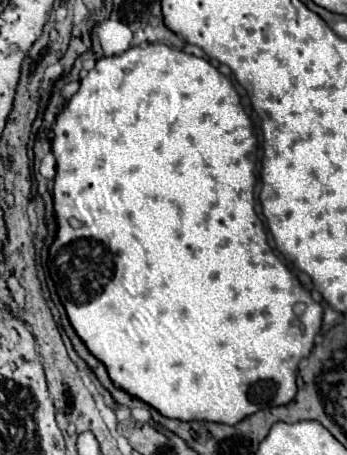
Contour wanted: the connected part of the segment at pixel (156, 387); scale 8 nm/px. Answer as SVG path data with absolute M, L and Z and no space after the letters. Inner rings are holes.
M141 44L141 46L135 46L135 48L129 48L129 50L125 50L125 52L123 52L123 54L119 54L119 56L103 56L103 58L99 58L99 60L97 60L97 62L95 62L95 66L93 66L93 68L91 68L91 70L89 70L89 72L87 72L87 74L85 74L85 76L83 76L83 80L81 80L81 86L79 86L79 90L77 90L77 92L75 92L75 94L73 94L73 96L71 96L71 100L69 100L69 102L67 102L67 104L65 104L65 108L63 108L63 110L61 110L61 114L59 114L59 116L57 116L57 122L55 122L55 128L53 128L53 132L55 132L55 138L53 138L53 144L51 144L51 146L53 146L53 154L55 154L55 158L57 158L57 176L55 176L55 184L53 184L53 202L55 202L55 216L57 216L57 224L59 224L59 232L57 232L57 238L55 238L55 242L53 242L53 246L51 246L51 250L49 250L49 272L51 272L51 278L53 278L53 282L55 282L55 286L57 286L57 292L59 292L59 298L61 298L61 302L63 302L63 304L65 304L65 310L67 310L67 314L69 314L69 320L71 320L71 324L73 324L73 328L75 328L75 330L77 330L77 334L79 334L79 336L81 336L81 340L83 340L83 342L85 342L85 346L87 346L87 348L89 348L89 352L91 352L91 354L93 354L93 356L97 356L97 358L99 358L99 360L101 360L101 362L103 362L103 364L105 364L105 368L107 368L107 372L109 372L109 376L111 376L111 380L113 380L113 384L115 384L115 386L117 386L117 388L123 388L123 390L125 390L125 392L129 392L129 394L131 394L131 396L137 396L137 398L141 398L141 400L143 400L143 402L147 402L147 404L151 404L151 406L153 406L153 408L157 408L157 410L159 410L159 412L161 412L161 414L163 414L163 416L167 416L167 418L177 418L177 420L185 420L185 422L189 422L189 420L207 420L207 422L221 422L221 424L237 424L237 420L243 420L243 418L245 418L245 416L249 416L249 414L255 414L255 412L257 412L257 410L263 410L263 408L271 408L271 406L281 406L281 404L287 404L287 402L289 402L289 400L293 400L293 396L295 396L295 394L297 394L297 384L295 384L295 378L297 378L297 366L299 366L299 360L301 360L301 358L307 358L307 356L309 356L309 352L311 352L311 348L313 348L313 340L315 340L315 336L317 336L317 332L319 332L319 328L321 328L321 318L323 318L323 308L321 308L321 304L317 304L317 302L315 302L315 300L313 300L313 298L311 298L311 294L309 294L309 292L307 292L307 290L305 290L305 288L303 288L303 286L301 286L301 284L299 284L299 282L297 282L297 280L295 280L295 278L293 278L293 276L291 276L291 272L289 272L289 270L287 270L287 266L285 266L285 264L283 264L283 262L281 262L281 260L279 260L279 258L277 258L277 256L275 256L275 252L273 252L273 250L269 250L269 244L267 244L267 234L265 234L265 230L263 230L263 222L261 222L261 220L259 220L259 216L257 216L257 212L255 212L255 200L253 200L253 188L255 188L255 174L253 174L253 170L255 170L255 150L257 150L257 138L255 138L255 134L253 134L253 124L251 124L251 118L249 118L249 116L247 116L247 114L245 114L245 110L243 110L243 106L241 106L241 100L239 100L239 94L237 94L237 90L235 90L235 86L233 86L233 84L231 84L231 80L229 80L229 78L225 78L225 76L223 76L223 74L221 74L221 72L219 72L219 70L217 70L217 68L215 68L215 66L211 66L211 64L209 64L209 62L207 62L207 60L205 60L205 58L197 58L197 56L193 56L193 54L187 54L187 52L183 52L183 50L175 50L175 48L169 48L169 46L167 46L167 44ZM69 218L77 218L77 220L81 220L81 222L83 222L83 228L71 228L71 224L69 224ZM157 324L165 324L165 336L157 336Z

